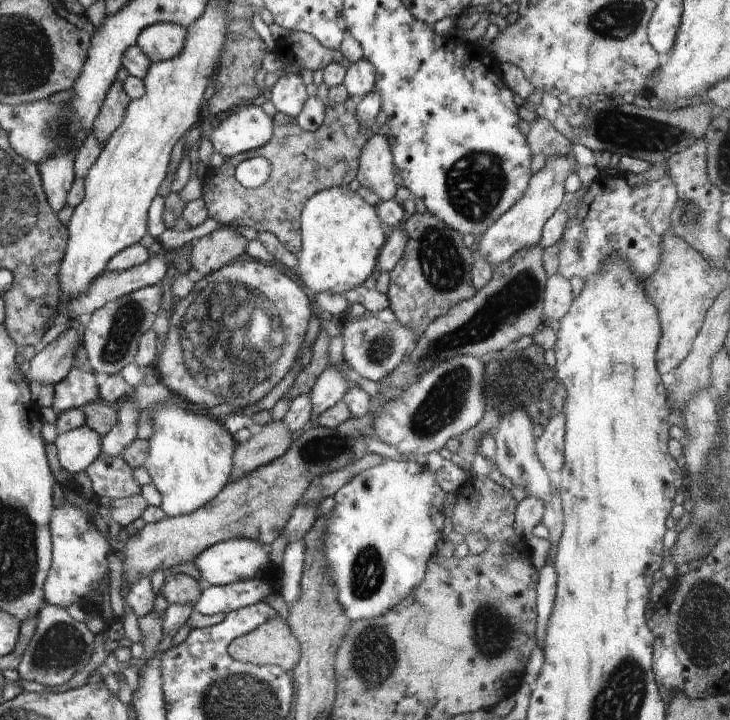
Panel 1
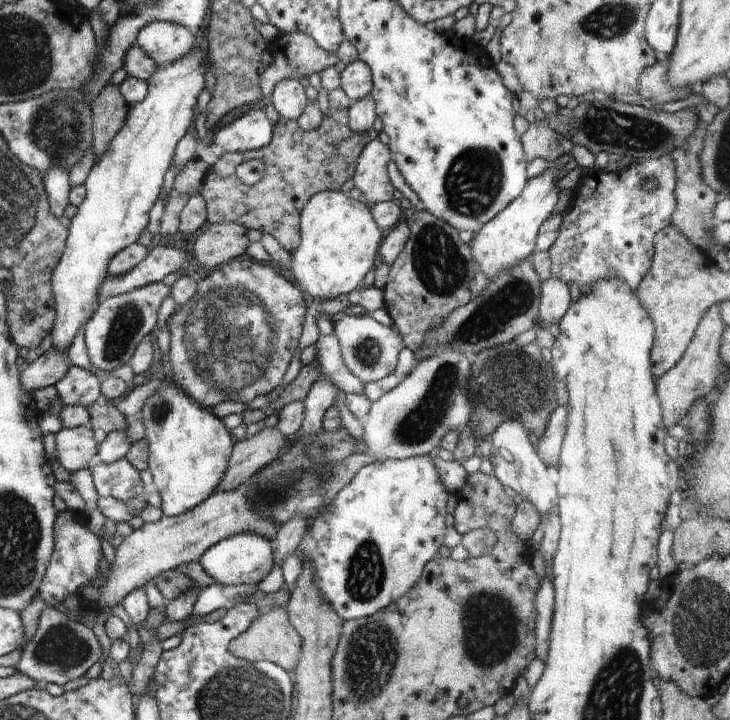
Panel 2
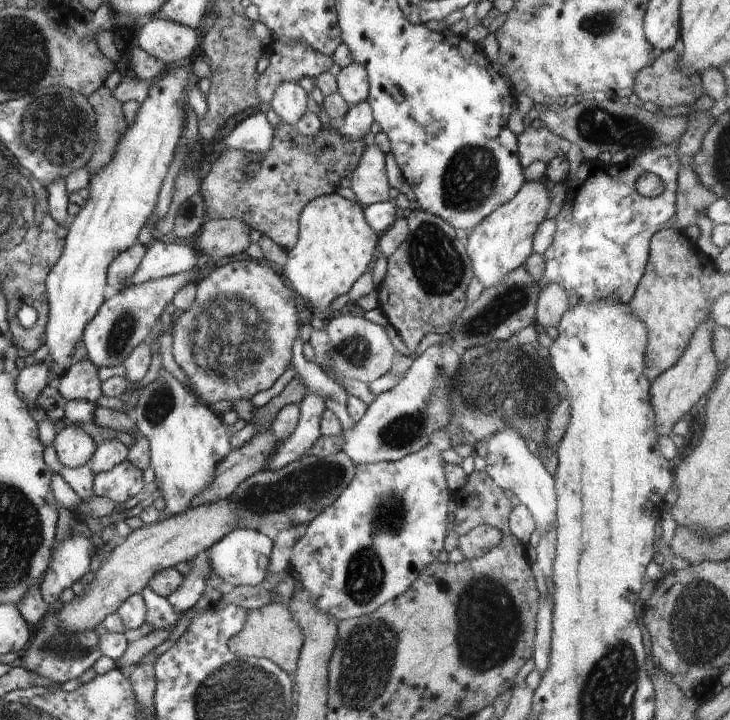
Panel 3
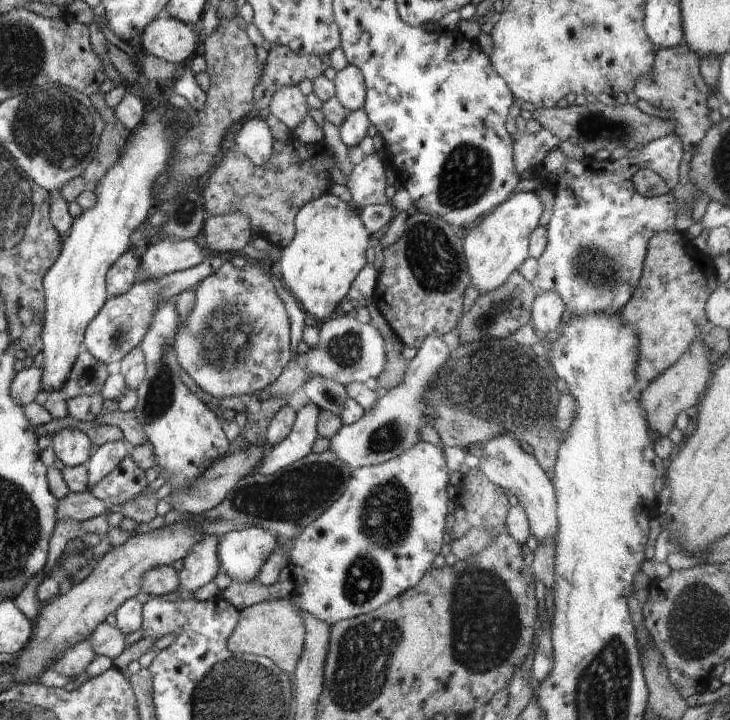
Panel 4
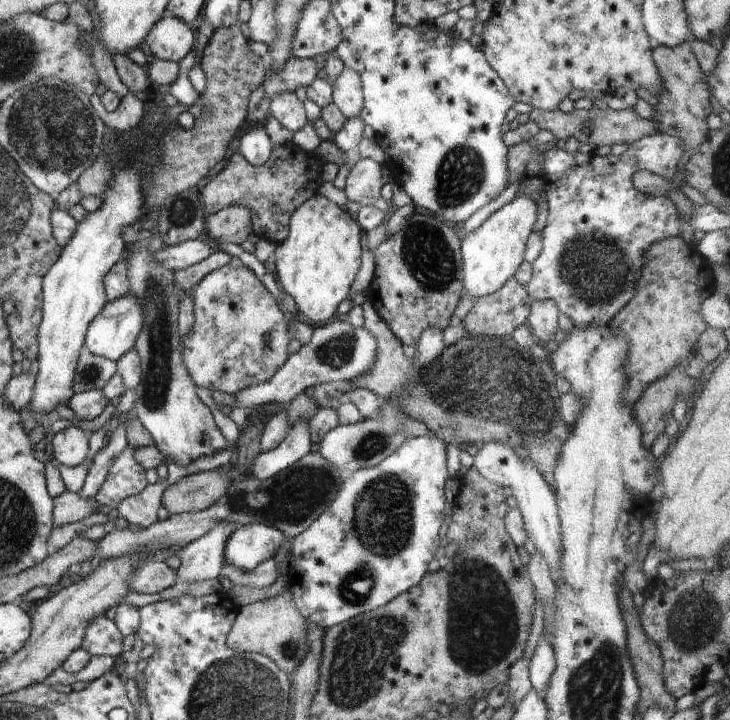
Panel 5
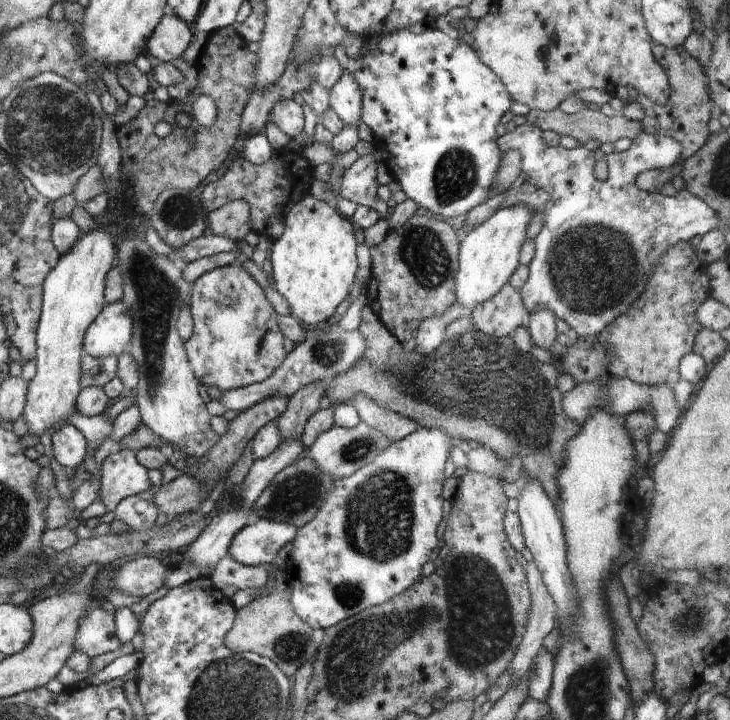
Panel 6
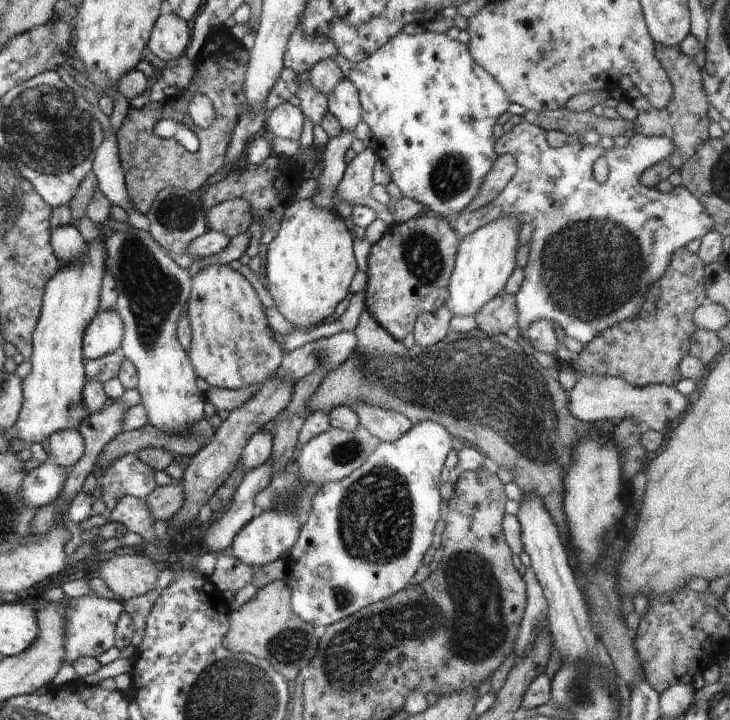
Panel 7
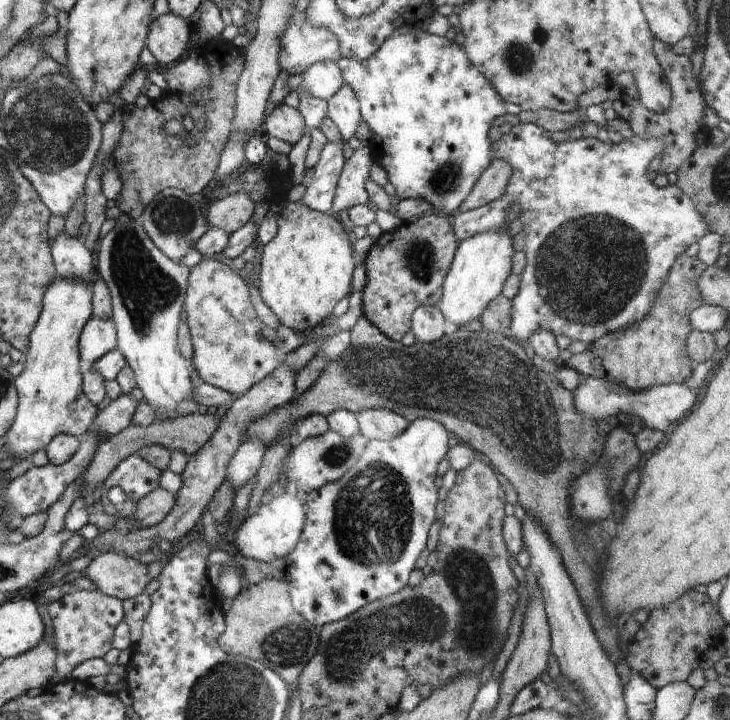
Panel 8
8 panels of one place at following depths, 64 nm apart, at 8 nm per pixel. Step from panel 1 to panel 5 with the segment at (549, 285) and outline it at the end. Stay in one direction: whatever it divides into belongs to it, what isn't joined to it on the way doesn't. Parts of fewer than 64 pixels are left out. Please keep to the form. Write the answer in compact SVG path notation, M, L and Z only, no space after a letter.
M536 300L531 304L526 325L530 328L536 343L545 346L554 339L559 330L558 316L560 316L560 310L550 300Z

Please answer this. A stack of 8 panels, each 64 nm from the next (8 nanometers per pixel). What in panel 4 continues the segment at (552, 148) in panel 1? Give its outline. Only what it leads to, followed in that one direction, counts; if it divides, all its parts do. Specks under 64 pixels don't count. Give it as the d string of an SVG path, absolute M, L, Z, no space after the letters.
M543 128L536 134L519 132L519 137L512 146L516 174L521 175L533 165L540 164L548 152L560 147L560 143L557 136Z

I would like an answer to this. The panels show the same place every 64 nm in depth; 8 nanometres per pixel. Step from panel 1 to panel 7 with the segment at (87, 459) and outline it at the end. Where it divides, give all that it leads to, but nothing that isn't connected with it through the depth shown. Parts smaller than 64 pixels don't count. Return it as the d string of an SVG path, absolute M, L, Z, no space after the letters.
M60 430L49 439L48 454L53 465L72 467L84 453L85 441L77 430Z

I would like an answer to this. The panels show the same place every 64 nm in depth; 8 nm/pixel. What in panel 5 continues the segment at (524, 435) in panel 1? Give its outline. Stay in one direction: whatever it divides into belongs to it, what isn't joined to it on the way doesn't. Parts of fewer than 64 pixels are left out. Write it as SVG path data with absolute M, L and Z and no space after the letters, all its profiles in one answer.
M492 441L485 445L479 444L472 468L476 468L489 482L512 488L513 497L517 499L517 508L520 510L522 522L524 522L526 536L534 544L536 553L548 562L548 568L552 570L550 578L554 584L558 584L560 582L560 556L562 556L560 520L555 494L552 494L552 490L542 478L542 474L536 470L536 466L528 458L522 460L508 444Z

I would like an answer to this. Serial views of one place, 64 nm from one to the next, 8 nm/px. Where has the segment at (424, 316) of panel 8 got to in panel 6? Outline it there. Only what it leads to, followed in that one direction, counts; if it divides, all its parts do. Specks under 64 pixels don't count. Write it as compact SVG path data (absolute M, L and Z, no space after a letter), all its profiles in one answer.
M460 304L450 306L449 310L442 312L440 316L428 316L418 326L416 332L417 351L421 354L430 354L438 349L438 346L445 340L446 328L461 317L469 317L471 310L466 310Z

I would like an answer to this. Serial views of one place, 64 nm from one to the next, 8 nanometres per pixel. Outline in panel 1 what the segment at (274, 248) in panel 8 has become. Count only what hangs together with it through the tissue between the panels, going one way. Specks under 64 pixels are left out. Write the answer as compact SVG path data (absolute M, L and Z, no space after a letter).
M333 187L314 194L301 213L301 252L298 255L299 264L296 273L302 282L314 293L327 292L342 294L361 286L374 272L378 256L386 236L378 219L376 208L365 202L357 192L348 188Z

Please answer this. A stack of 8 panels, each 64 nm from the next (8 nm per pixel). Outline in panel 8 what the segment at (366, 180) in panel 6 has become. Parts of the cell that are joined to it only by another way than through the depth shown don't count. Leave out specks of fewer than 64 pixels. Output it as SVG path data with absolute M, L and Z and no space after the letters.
M371 146L360 147L344 162L344 168L342 168L342 172L340 172L335 196L332 200L332 206L330 206L330 210L328 210L328 214L339 217L339 213L345 209L350 209L355 205L368 205L370 203L364 184L366 184L366 180L368 180L371 167L374 163L372 151L373 148Z

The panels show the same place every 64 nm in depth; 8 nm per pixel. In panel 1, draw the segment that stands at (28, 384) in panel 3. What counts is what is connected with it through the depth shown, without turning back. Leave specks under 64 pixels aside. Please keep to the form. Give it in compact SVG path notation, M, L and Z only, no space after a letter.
M74 327L62 331L29 362L30 369L24 376L39 383L55 385L64 380L71 371L80 349L81 338Z

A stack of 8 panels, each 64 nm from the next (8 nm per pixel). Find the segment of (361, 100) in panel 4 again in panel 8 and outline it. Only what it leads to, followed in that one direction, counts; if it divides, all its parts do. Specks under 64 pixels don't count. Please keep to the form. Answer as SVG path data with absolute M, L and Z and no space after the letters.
M344 84L327 102L327 116L336 124L338 132L348 141L355 136L361 122L358 98L352 88Z

